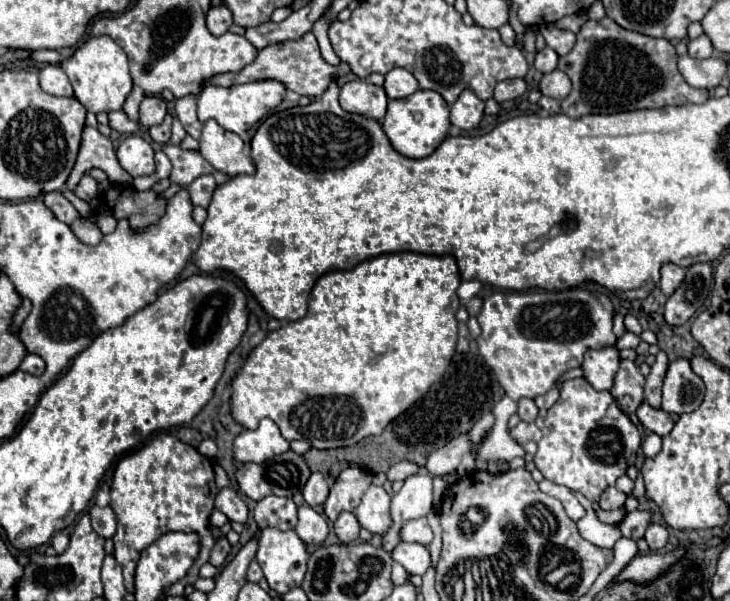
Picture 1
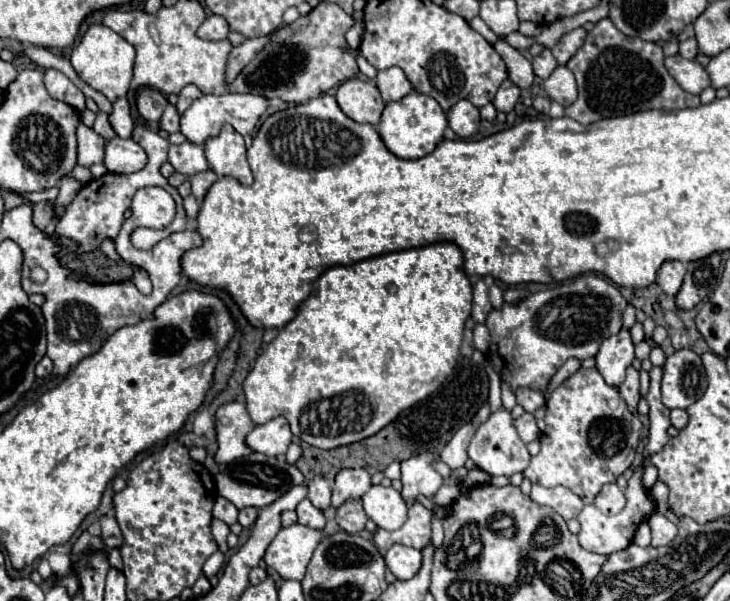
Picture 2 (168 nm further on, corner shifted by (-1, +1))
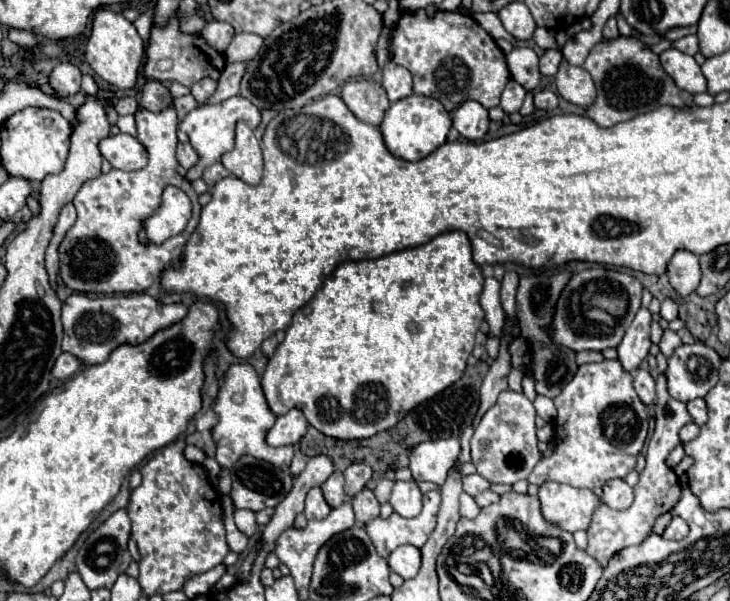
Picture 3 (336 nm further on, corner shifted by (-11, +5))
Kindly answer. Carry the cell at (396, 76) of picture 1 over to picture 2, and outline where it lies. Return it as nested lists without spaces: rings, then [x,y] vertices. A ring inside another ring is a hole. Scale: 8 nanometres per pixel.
[[[397,66],[387,68],[383,72],[377,72],[377,88],[379,88],[381,98],[385,100],[385,104],[401,100],[403,96],[407,96],[413,90],[405,72]]]

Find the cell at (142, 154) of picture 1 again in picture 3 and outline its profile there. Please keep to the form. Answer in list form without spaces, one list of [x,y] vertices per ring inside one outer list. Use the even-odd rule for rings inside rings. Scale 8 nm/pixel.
[[[129,134],[107,136],[105,140],[101,140],[99,150],[111,162],[113,168],[141,170],[147,166],[147,150],[135,136]]]

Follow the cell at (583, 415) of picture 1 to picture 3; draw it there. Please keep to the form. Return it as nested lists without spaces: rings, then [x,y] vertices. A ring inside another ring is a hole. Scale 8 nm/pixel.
[[[603,360],[603,362],[579,366],[573,380],[555,398],[555,406],[559,412],[555,420],[555,450],[533,468],[531,476],[527,478],[529,484],[541,486],[543,482],[553,480],[553,482],[571,484],[577,488],[595,490],[595,488],[603,488],[603,484],[613,478],[625,478],[635,468],[637,456],[647,438],[645,404],[635,394],[631,382],[633,382],[631,374],[627,374],[619,366],[619,360]]]

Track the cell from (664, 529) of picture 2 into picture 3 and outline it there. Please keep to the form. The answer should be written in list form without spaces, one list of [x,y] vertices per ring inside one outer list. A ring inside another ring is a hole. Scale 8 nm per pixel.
[[[673,518],[671,520],[671,524],[665,528],[665,532],[663,532],[663,538],[665,540],[683,540],[685,536],[687,536],[687,532],[689,532],[689,526],[687,526],[687,522],[683,520],[683,518]]]

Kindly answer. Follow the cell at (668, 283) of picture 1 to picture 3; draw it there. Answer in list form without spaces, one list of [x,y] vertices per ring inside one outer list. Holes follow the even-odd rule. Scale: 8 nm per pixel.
[[[679,250],[667,264],[667,276],[671,286],[677,290],[677,294],[687,296],[695,292],[701,278],[699,258],[687,250]]]

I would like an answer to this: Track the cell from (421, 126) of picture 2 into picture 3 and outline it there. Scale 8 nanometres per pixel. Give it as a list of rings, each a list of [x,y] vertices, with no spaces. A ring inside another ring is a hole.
[[[411,94],[407,98],[391,104],[391,108],[387,110],[379,128],[381,128],[383,140],[393,156],[415,162],[415,160],[429,156],[435,148],[445,144],[447,132],[451,128],[451,116],[439,100],[421,96],[421,94]]]

